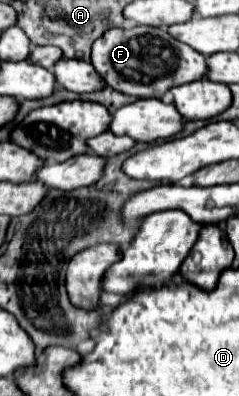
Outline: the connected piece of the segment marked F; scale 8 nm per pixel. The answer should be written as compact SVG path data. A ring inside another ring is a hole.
M132 27L108 29L92 47L92 65L100 77L116 91L134 97L162 97L168 89L206 77L206 57L186 43L170 37L160 27Z

